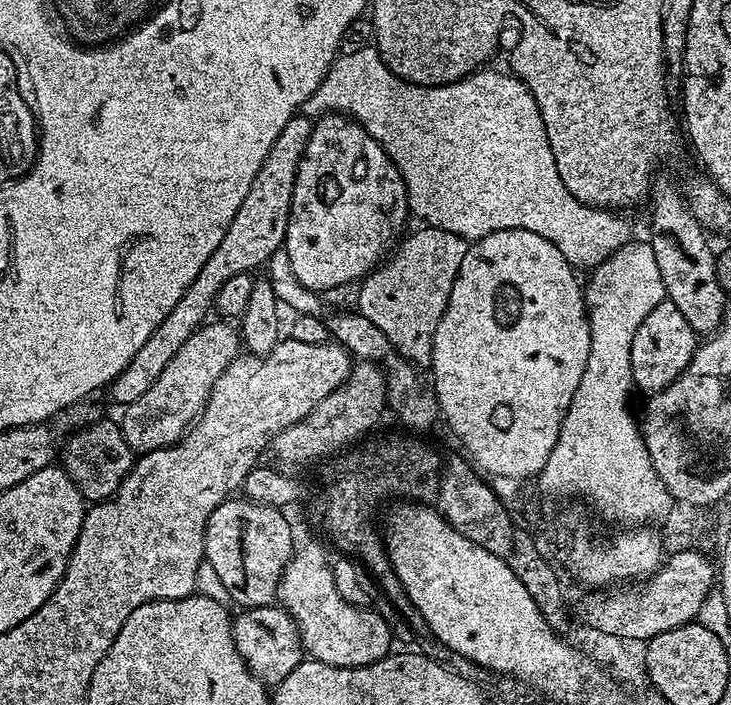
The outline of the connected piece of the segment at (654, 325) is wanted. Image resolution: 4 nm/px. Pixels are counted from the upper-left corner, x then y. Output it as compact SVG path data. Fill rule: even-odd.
M664 299L661 304L654 306L654 310L650 310L650 314L646 314L642 326L638 326L632 339L630 370L633 385L639 391L641 388L644 394L661 392L663 388L670 386L670 382L674 382L674 378L678 378L678 374L682 374L682 370L686 370L697 347L697 333L692 331L690 322L682 318L682 310L678 310L674 302Z

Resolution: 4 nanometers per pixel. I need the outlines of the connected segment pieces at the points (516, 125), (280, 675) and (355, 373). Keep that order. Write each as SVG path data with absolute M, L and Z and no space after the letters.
M369 46L359 50L353 56L337 55L332 67L328 69L326 79L320 83L318 90L312 96L311 103L316 104L317 113L343 114L355 120L376 139L378 146L382 146L384 153L392 159L394 166L400 172L402 182L406 186L411 215L415 219L417 216L418 219L425 220L422 222L427 227L460 235L467 242L481 240L486 234L494 234L498 230L514 230L515 228L530 230L534 234L546 238L546 242L558 246L558 250L562 250L562 258L566 258L566 262L570 262L573 268L577 270L596 268L603 260L613 256L623 244L627 244L633 239L631 222L624 217L627 215L621 214L619 211L592 208L589 204L578 202L578 198L574 198L574 194L570 194L570 190L566 190L566 186L562 186L562 178L558 174L558 166L554 162L554 154L550 150L550 142L546 138L546 126L542 122L542 114L538 110L538 102L534 98L534 94L530 94L530 90L520 81L519 76L509 74L507 71L505 71L506 73L495 72L494 69L488 67L473 70L449 83L439 84L437 88L424 88L420 84L410 84L402 77L395 76L384 65L380 53L376 51L375 47Z
M272 604L261 608L246 608L237 613L232 622L232 637L240 656L264 685L280 684L286 674L290 674L290 670L294 670L294 666L298 666L306 656L304 647L300 644L300 631L292 621L292 616L283 606Z
M353 363L348 377L333 392L326 394L326 398L322 398L322 402L318 402L318 406L314 406L306 418L294 422L272 439L270 452L288 464L304 464L319 456L331 457L355 445L359 441L356 439L364 435L367 437L367 432L379 422L380 415L386 412L388 391L384 377L383 367L375 363Z

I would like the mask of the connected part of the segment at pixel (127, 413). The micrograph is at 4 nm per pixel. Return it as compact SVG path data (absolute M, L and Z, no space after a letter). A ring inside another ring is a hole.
M205 323L182 345L182 350L170 358L162 374L158 374L158 382L138 398L138 402L127 405L123 409L124 417L118 423L133 453L143 454L169 448L171 444L179 444L185 432L192 427L197 416L204 410L208 395L218 382L218 378L234 362L242 348L240 333L231 323Z

